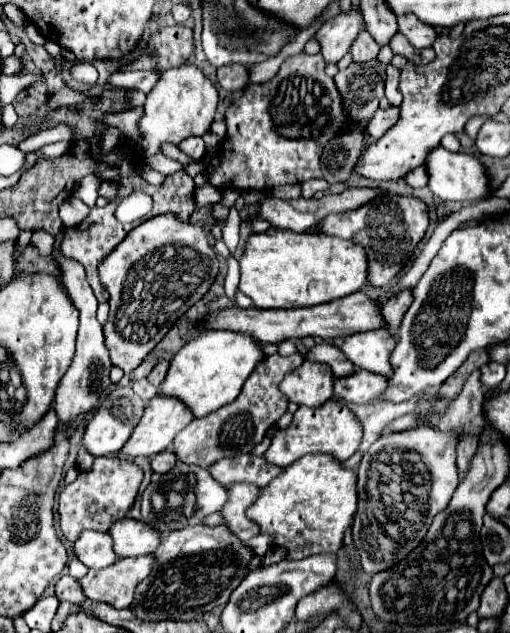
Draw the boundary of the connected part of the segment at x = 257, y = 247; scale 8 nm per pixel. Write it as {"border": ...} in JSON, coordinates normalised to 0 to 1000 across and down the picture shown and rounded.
{"border":[[[527,360],[516,370],[488,370],[488,376],[480,379],[476,404],[469,408],[469,420],[469,458],[496,474],[500,487],[567,487],[567,477],[575,477],[571,487],[622,483],[684,468],[720,449],[720,398],[712,395],[712,389],[641,370],[582,370],[555,360]]]}

